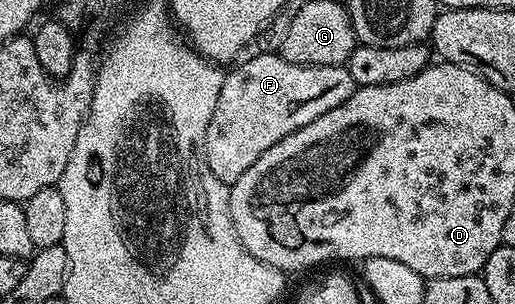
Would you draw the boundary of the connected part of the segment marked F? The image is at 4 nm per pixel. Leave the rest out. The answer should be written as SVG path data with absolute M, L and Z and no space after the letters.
M256 53L249 61L243 61L224 78L204 140L210 171L229 187L242 179L274 143L306 127L306 123L314 123L318 115L334 111L357 89L344 65L295 65L279 53Z

